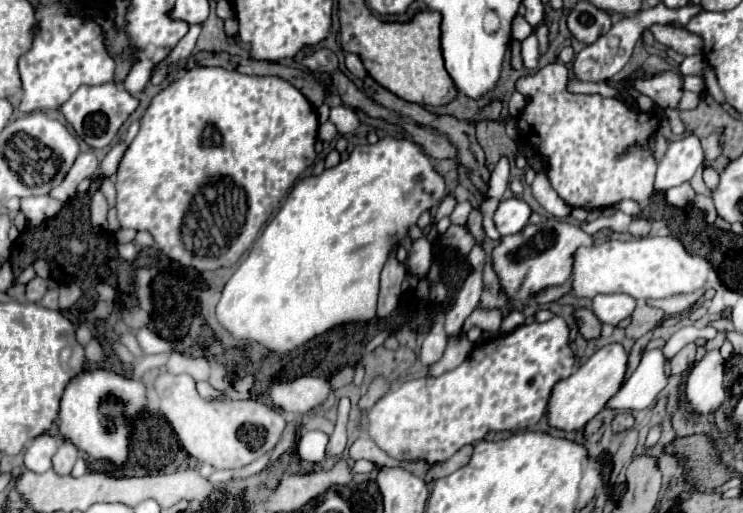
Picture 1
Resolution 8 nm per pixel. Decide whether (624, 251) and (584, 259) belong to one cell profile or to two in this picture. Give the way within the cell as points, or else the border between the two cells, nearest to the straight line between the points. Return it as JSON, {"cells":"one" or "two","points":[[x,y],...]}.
{"cells":"one","points":[[604,258]]}

